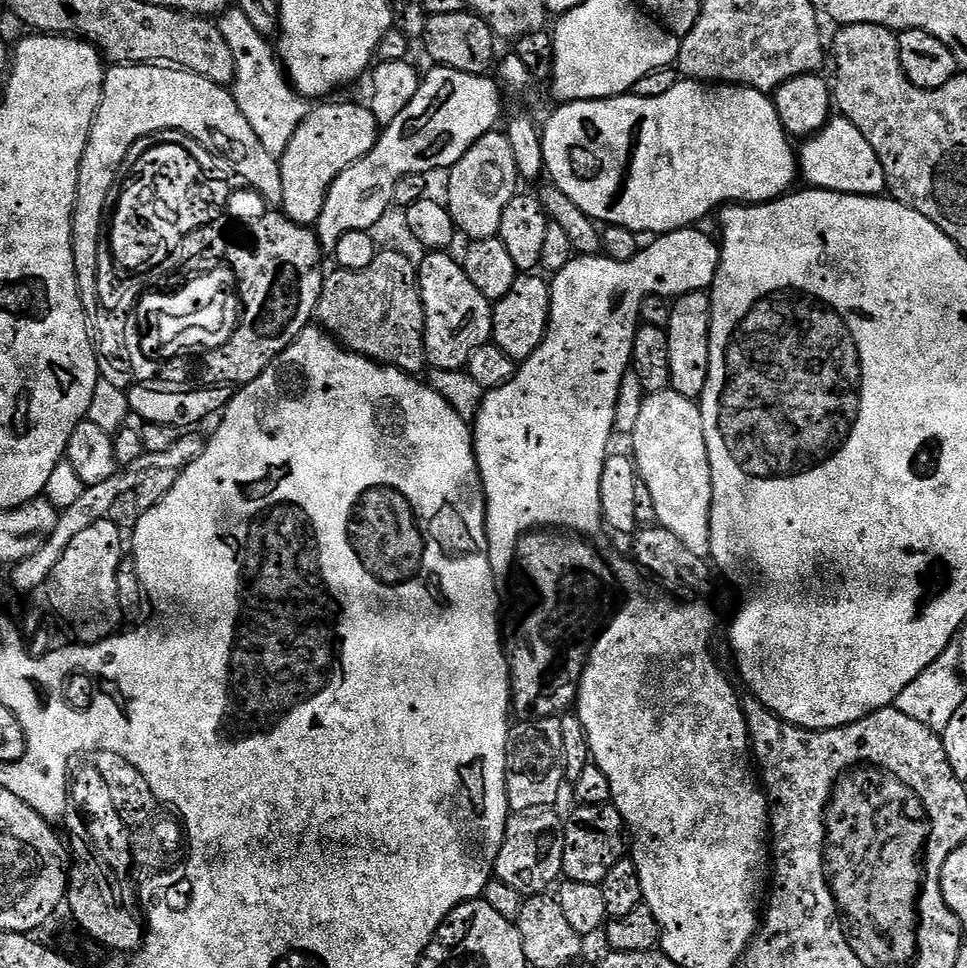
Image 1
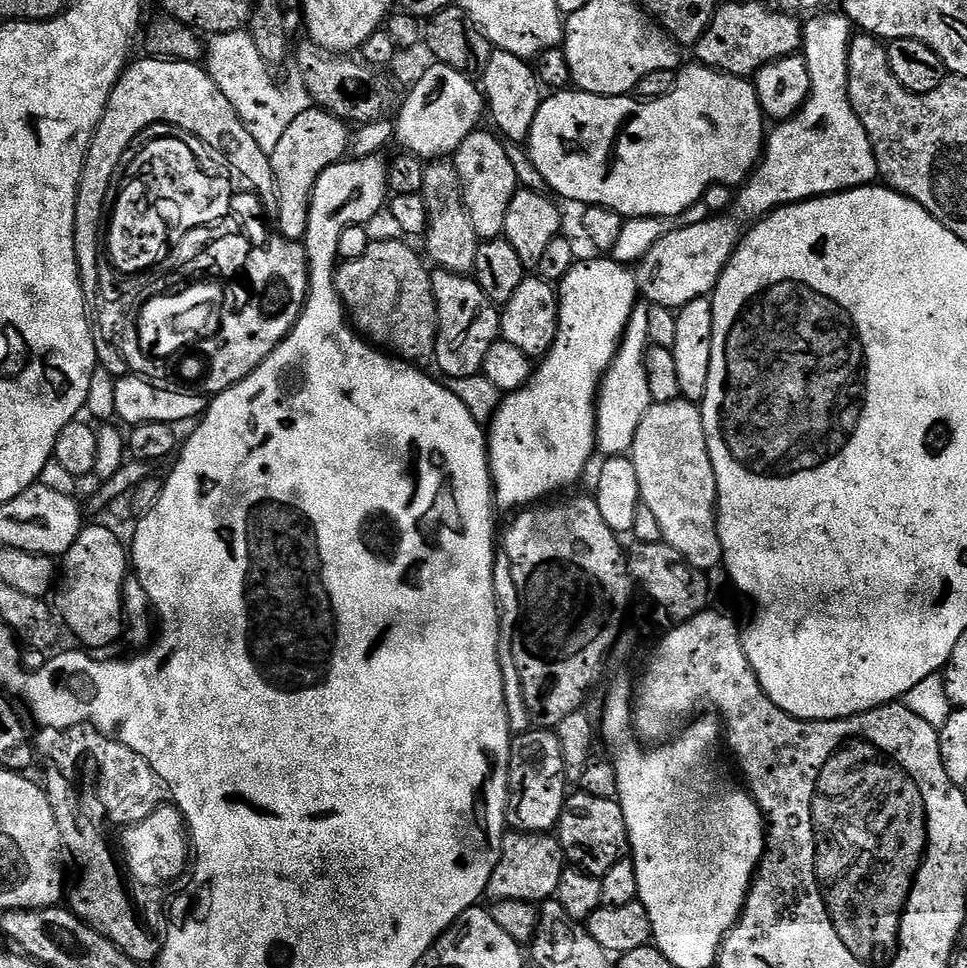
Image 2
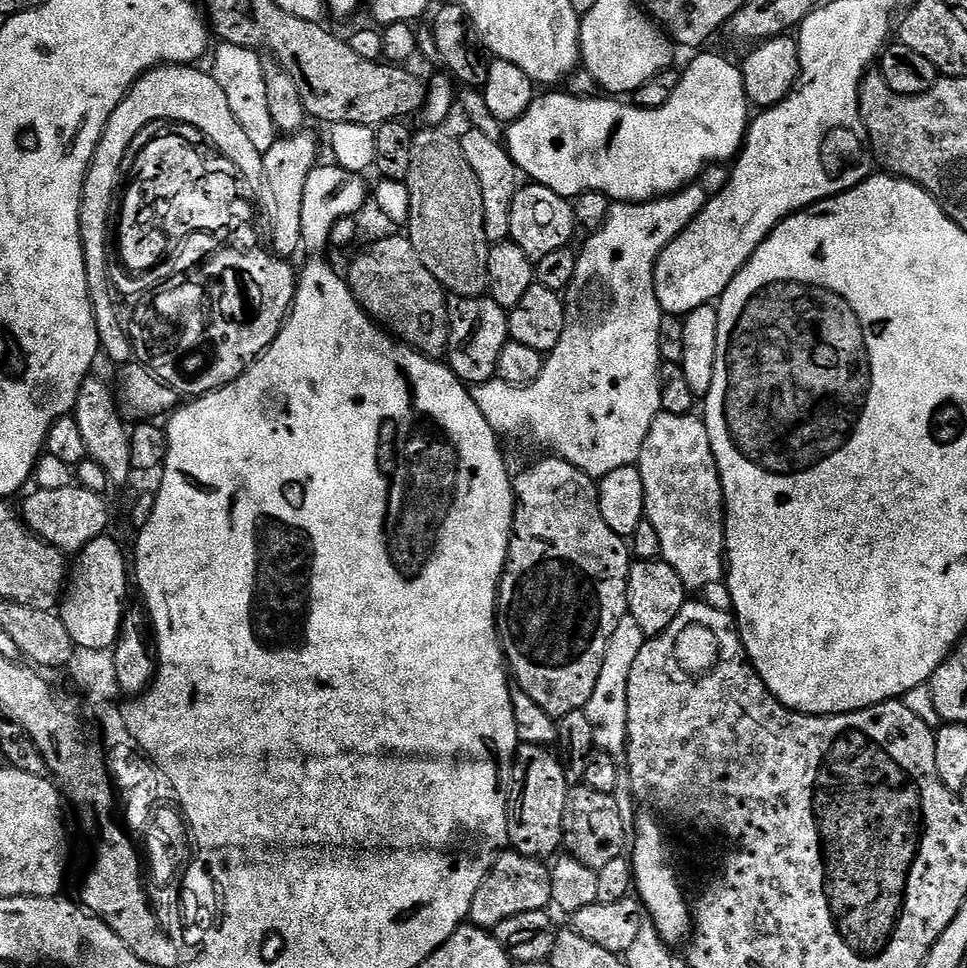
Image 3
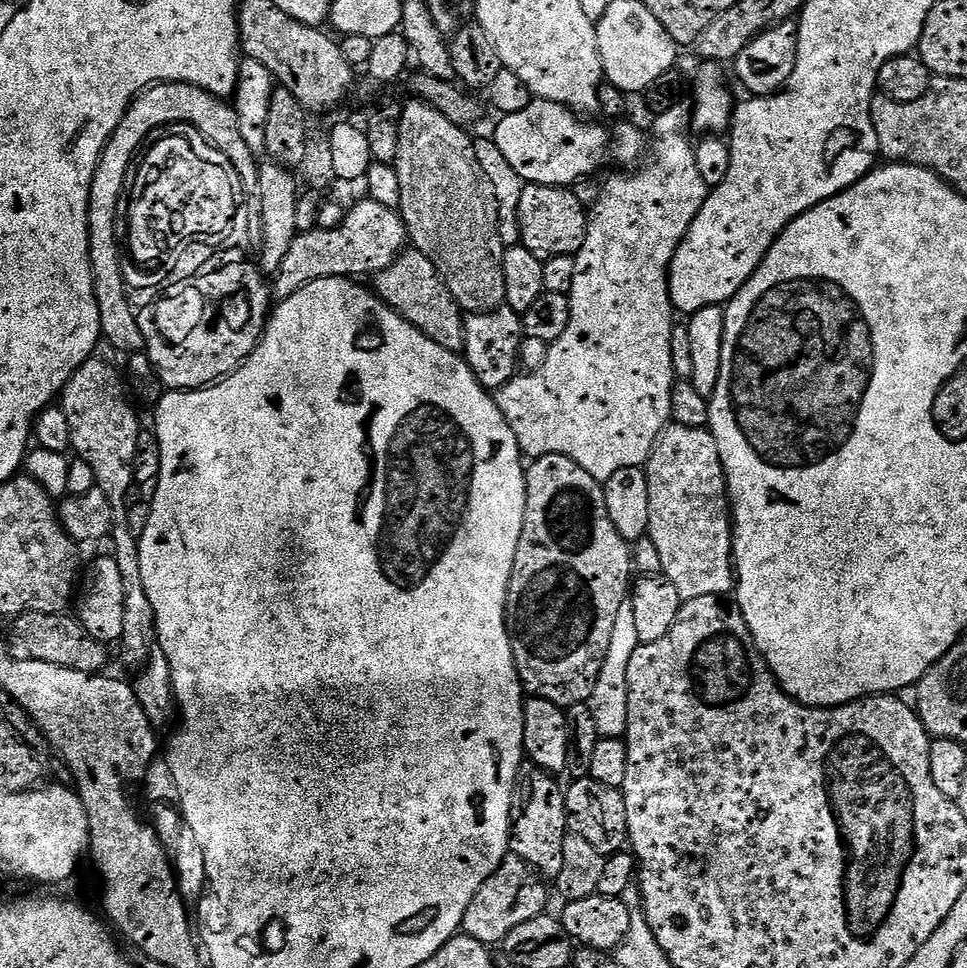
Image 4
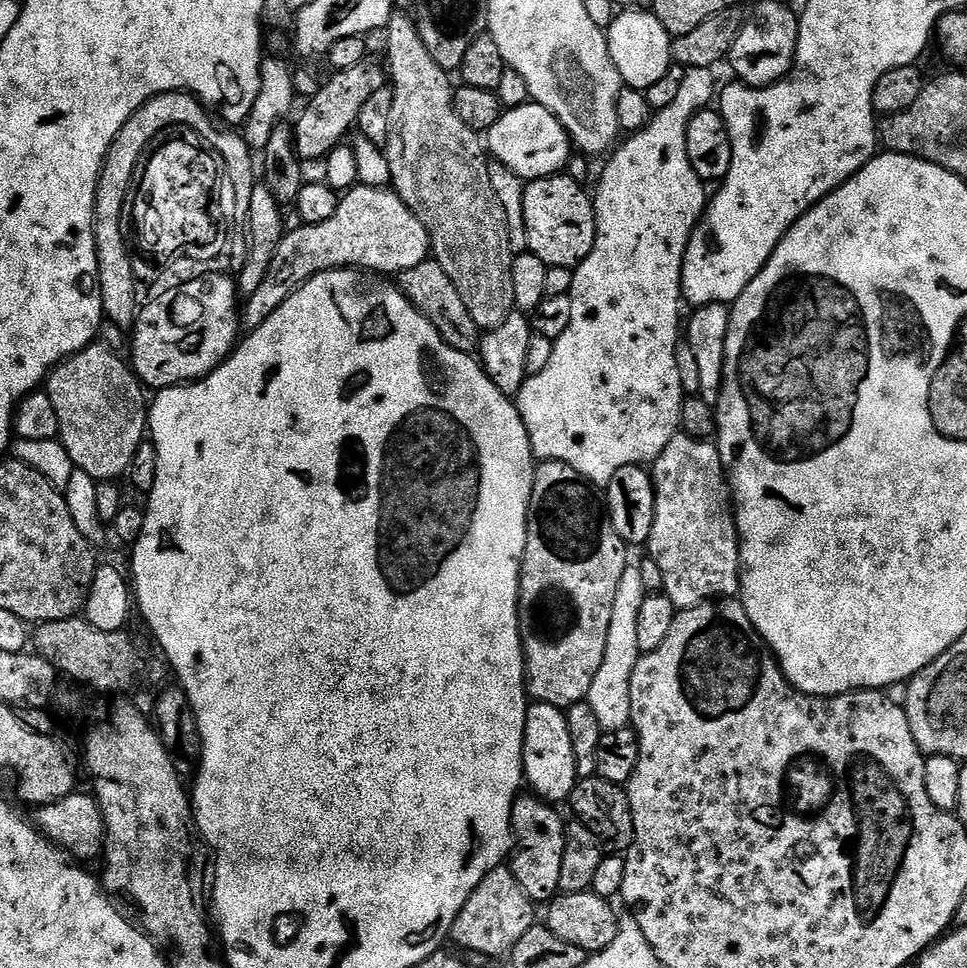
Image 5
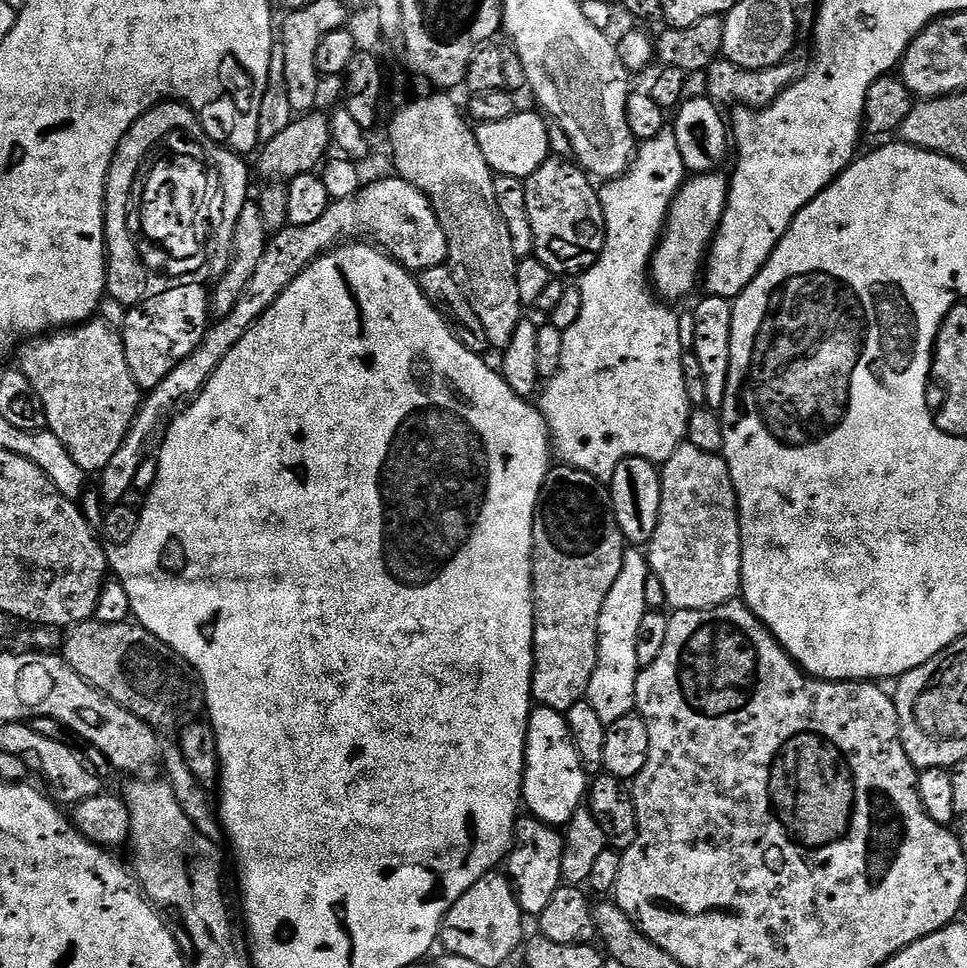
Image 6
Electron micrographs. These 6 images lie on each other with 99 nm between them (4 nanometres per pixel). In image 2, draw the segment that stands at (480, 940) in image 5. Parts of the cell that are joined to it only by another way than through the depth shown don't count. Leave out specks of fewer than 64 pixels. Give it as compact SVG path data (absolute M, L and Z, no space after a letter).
M509 831L500 848L500 861L490 874L487 895L493 901L521 900L527 904L553 899L558 890L558 882L566 870L564 852L560 841L552 834Z

